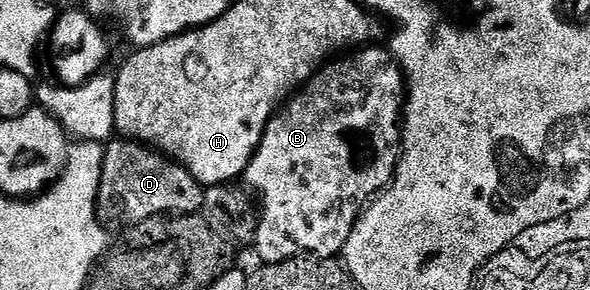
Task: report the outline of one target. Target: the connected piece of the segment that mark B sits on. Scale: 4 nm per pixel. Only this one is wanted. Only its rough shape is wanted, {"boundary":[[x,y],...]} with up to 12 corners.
{"boundary":[[326,61],[243,175],[262,263],[340,255],[392,182],[407,83]]}

